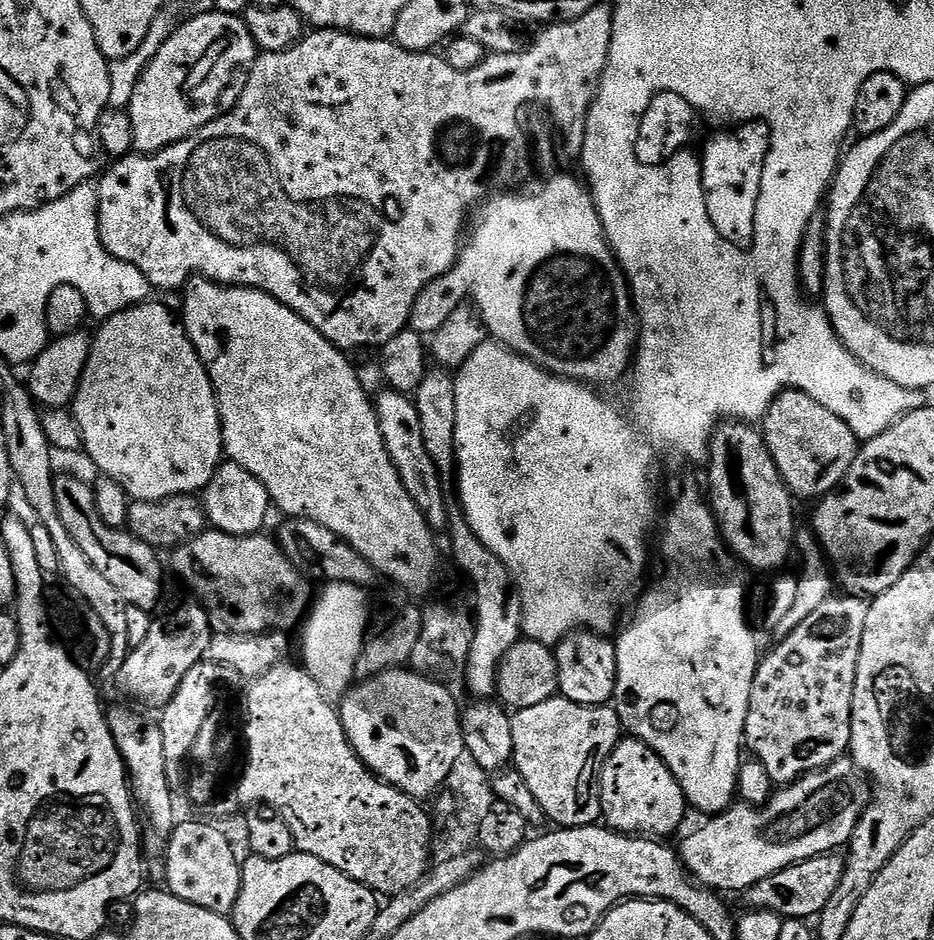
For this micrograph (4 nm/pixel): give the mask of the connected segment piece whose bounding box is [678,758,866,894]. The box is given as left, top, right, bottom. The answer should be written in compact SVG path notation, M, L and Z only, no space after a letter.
M841 758L828 767L821 768L819 772L809 772L793 784L777 787L765 804L757 806L736 802L725 812L717 812L711 818L705 819L708 821L701 828L694 829L678 844L680 860L685 871L697 884L721 894L744 894L749 888L762 882L762 878L770 878L770 874L778 874L778 870L786 866L843 849L852 839L865 807L865 777L852 759Z

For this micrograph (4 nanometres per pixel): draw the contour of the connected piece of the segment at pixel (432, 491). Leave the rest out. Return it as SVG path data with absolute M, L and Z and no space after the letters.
M384 390L380 397L378 395L375 397L374 403L384 445L390 454L392 464L398 470L398 478L402 478L402 486L406 486L406 494L410 494L414 506L418 506L429 528L447 529L450 505L448 496L444 493L445 481L434 466L434 458L430 458L430 450L426 450L426 442L422 438L422 422L418 419L415 399L403 392Z

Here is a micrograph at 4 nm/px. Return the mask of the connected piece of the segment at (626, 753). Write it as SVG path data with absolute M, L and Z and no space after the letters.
M635 738L621 739L610 758L604 763L604 769L600 775L600 814L603 823L611 828L613 832L625 834L647 834L652 838L672 838L680 828L680 823L684 820L684 811L689 811L690 805L684 796L682 786L678 786L678 778L658 758L646 742Z

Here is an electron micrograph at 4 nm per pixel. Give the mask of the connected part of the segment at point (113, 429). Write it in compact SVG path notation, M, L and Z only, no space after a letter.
M145 302L127 308L124 312L111 316L110 319L99 325L100 333L95 333L90 358L86 362L86 370L80 379L76 398L70 405L72 413L76 416L78 426L82 430L83 451L88 452L89 458L100 467L99 471L103 475L114 478L114 482L123 486L133 501L168 500L176 495L203 493L226 456L224 431L220 425L220 407L216 404L216 391L212 388L208 371L204 369L200 355L196 352L196 347L190 342L188 332L178 319L177 313L173 309L167 308L163 302L152 303Z

